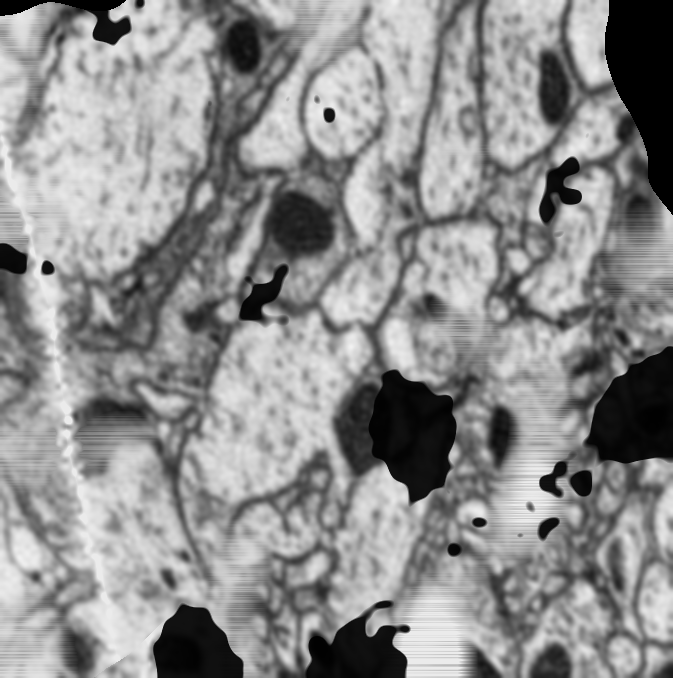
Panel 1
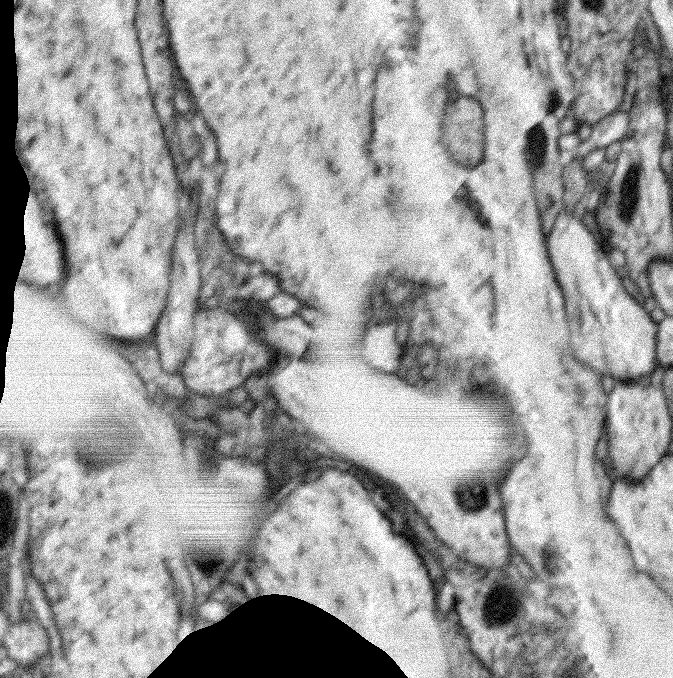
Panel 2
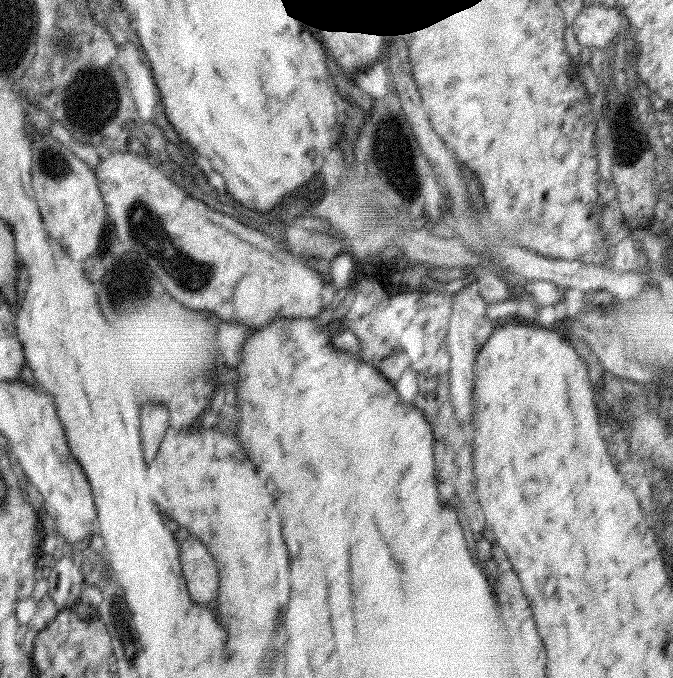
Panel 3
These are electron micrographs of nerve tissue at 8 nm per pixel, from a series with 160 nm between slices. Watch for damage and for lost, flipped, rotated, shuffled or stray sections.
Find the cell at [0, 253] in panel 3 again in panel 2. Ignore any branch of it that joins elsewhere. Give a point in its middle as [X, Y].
[672, 532]

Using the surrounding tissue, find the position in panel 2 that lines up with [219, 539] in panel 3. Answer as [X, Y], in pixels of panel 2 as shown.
[453, 154]

